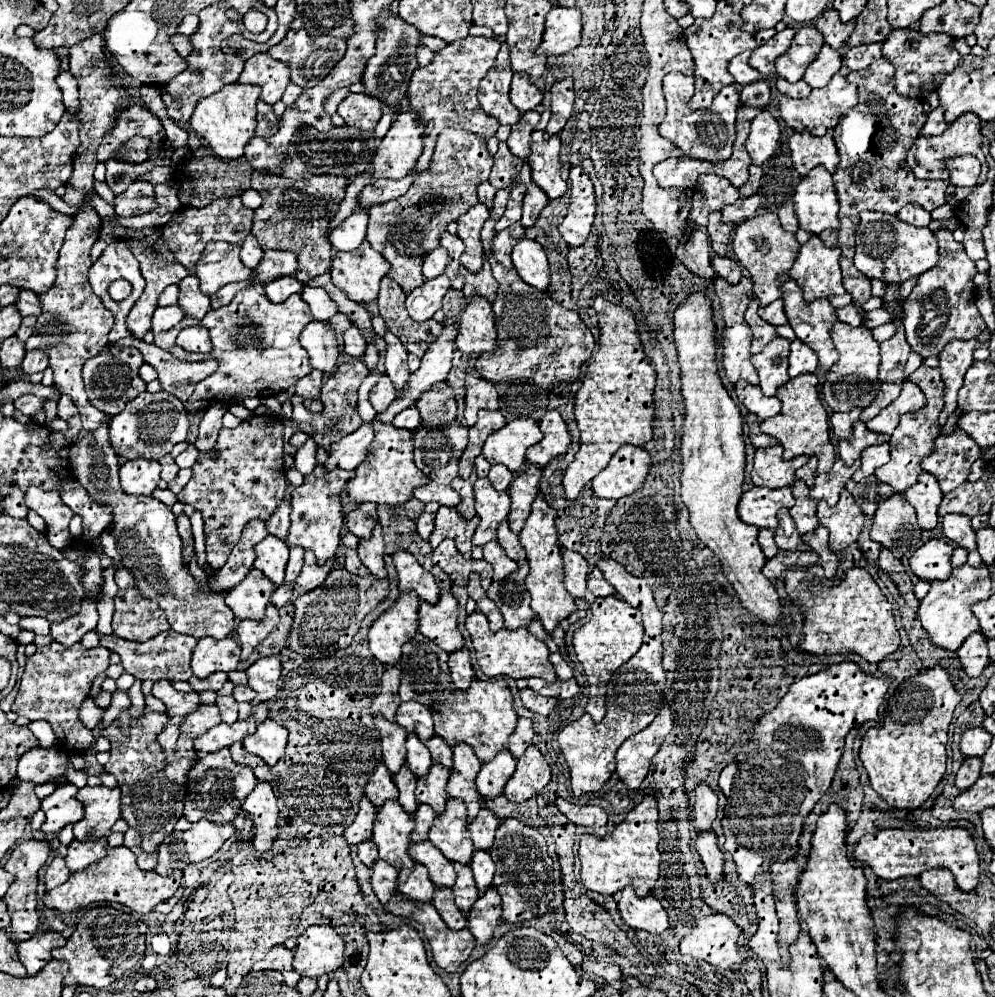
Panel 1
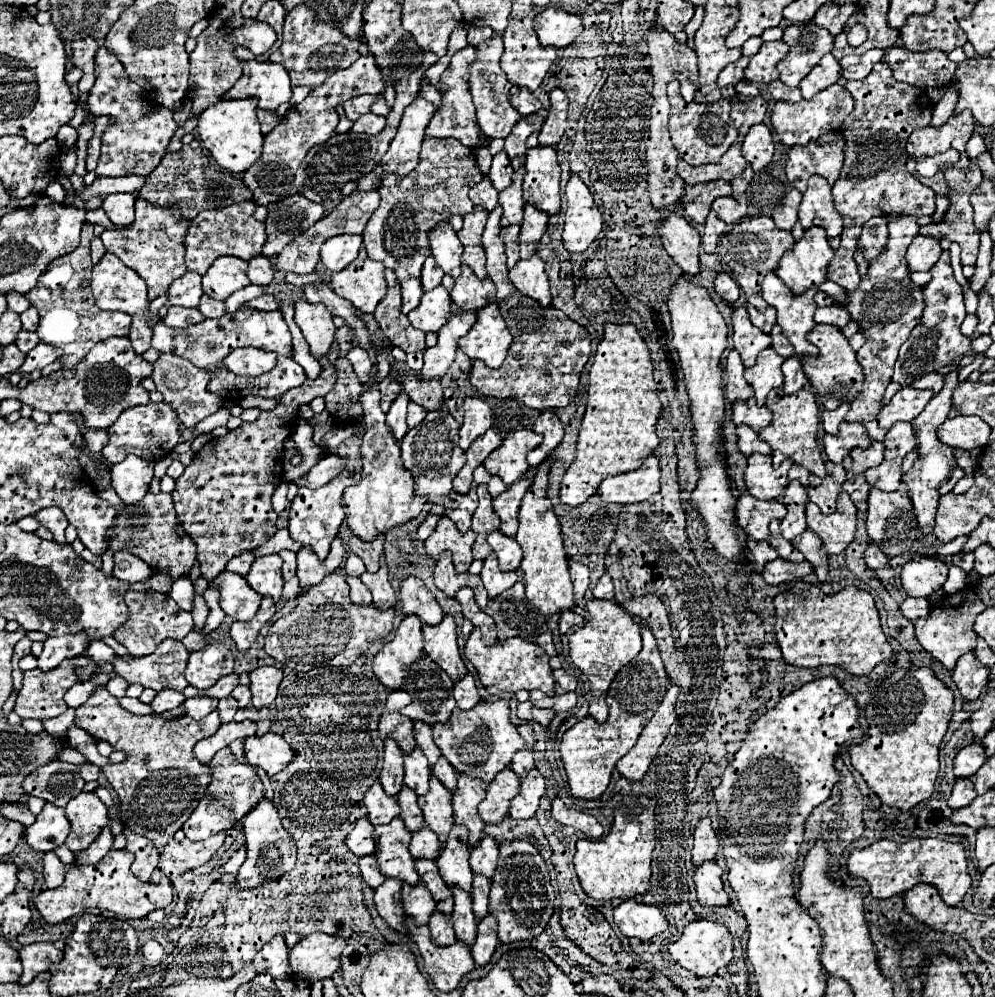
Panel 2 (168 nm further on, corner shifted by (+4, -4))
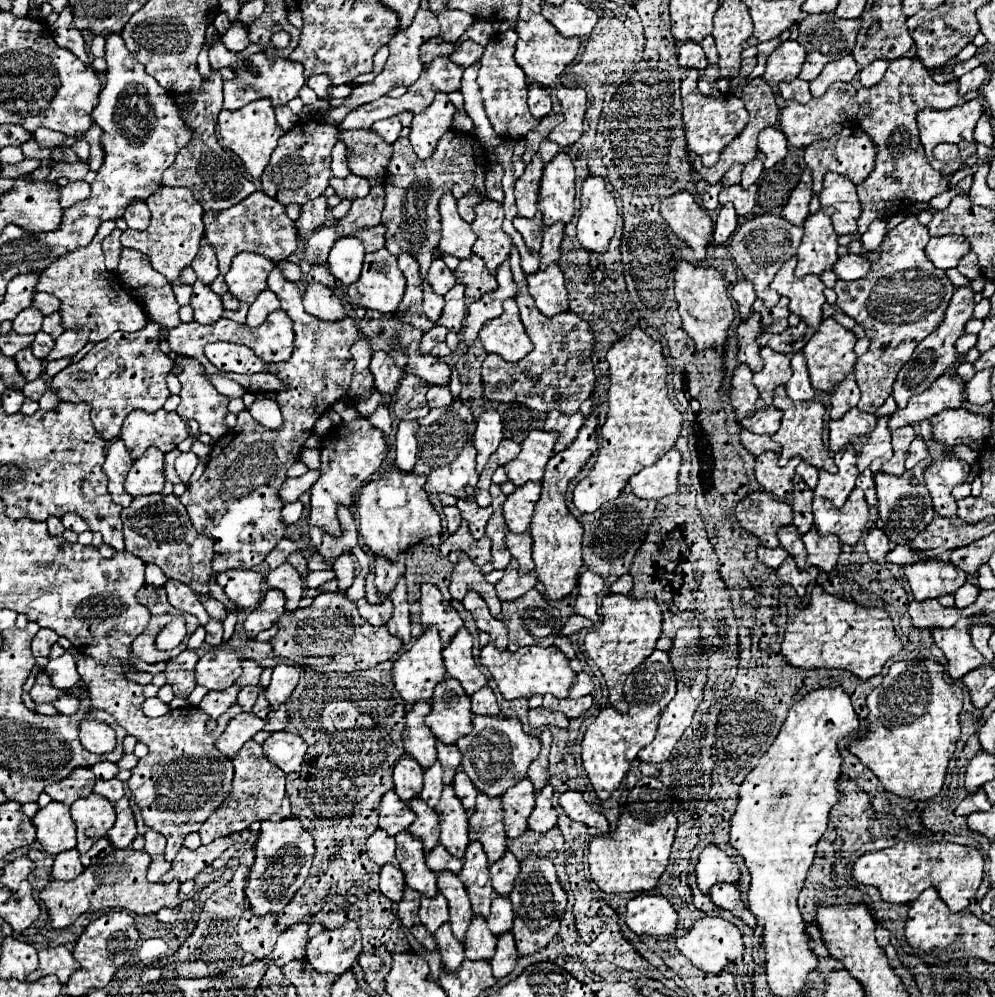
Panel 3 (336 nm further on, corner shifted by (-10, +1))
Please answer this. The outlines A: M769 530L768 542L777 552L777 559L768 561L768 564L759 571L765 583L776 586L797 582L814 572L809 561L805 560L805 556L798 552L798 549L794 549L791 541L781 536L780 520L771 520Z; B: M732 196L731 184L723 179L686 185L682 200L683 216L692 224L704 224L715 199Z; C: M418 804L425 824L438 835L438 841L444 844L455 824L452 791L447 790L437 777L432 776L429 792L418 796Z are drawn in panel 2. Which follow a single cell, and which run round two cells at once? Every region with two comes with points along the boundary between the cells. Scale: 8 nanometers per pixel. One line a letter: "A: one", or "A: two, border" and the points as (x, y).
A: two, border (777, 556), (793, 562), (804, 560)
B: one
C: one

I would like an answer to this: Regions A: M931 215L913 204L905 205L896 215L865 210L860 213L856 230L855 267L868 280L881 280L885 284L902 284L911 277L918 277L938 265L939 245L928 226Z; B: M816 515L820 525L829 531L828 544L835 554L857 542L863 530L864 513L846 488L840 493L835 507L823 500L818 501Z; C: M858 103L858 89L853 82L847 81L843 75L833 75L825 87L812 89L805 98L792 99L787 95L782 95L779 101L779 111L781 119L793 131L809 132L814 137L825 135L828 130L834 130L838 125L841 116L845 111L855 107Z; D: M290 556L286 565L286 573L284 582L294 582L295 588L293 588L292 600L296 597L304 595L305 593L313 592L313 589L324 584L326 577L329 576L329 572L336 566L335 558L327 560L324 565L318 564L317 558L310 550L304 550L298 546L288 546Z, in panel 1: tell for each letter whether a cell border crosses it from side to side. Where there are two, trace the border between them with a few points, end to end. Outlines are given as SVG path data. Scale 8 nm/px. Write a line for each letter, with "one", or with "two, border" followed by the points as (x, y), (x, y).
A: two, border (896, 216), (904, 223), (913, 224), (916, 227), (927, 227)
B: one
C: one
D: two, border (304, 550), (302, 567), (294, 581)

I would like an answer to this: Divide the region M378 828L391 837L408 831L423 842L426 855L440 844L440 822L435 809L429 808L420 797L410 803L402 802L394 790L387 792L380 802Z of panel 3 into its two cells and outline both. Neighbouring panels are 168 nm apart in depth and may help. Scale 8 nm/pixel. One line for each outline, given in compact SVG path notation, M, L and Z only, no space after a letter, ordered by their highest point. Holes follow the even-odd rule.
M391 790L380 802L378 828L382 828L389 836L394 837L400 832L408 831L415 817L416 814L408 808L408 803L399 800L399 796Z
M420 797L413 798L408 808L415 812L415 821L411 823L408 832L423 842L424 854L434 850L440 844L440 822L435 809L429 808Z

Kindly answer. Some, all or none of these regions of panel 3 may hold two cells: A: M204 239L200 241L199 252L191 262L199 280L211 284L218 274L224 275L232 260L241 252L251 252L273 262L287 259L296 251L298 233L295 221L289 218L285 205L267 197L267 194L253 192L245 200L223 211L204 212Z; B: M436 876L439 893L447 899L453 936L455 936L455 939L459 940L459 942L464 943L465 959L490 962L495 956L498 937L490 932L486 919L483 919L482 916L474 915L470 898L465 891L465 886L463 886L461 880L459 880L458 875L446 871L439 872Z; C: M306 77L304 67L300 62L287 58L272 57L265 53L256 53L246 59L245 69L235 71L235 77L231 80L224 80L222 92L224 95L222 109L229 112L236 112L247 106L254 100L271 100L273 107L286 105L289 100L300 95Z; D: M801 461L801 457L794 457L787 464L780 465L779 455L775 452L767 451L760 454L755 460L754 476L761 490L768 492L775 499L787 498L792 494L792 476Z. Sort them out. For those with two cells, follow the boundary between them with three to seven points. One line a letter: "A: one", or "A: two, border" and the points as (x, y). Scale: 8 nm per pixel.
A: two, border (206, 238), (213, 248), (217, 269), (220, 272)
B: two, border (474, 915), (466, 930), (464, 942)
C: one
D: one

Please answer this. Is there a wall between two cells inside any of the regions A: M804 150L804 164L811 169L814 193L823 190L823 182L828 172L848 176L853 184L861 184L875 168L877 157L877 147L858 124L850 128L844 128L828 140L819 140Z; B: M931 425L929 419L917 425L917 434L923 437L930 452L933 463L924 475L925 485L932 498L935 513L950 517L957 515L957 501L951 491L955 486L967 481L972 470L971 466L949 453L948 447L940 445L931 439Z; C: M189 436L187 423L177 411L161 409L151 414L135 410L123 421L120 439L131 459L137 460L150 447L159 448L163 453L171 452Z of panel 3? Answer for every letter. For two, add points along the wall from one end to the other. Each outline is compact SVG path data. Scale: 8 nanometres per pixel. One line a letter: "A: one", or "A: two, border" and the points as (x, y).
A: one
B: one
C: one

